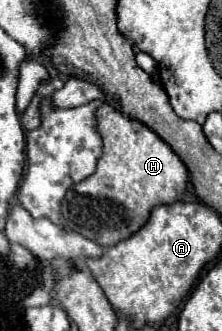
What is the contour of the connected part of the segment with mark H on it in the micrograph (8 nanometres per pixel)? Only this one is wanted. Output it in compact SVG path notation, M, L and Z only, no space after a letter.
M107 101L97 111L97 129L103 137L103 155L97 171L67 191L63 223L101 247L111 247L137 233L155 207L177 203L187 189L189 171L151 127L123 115Z

